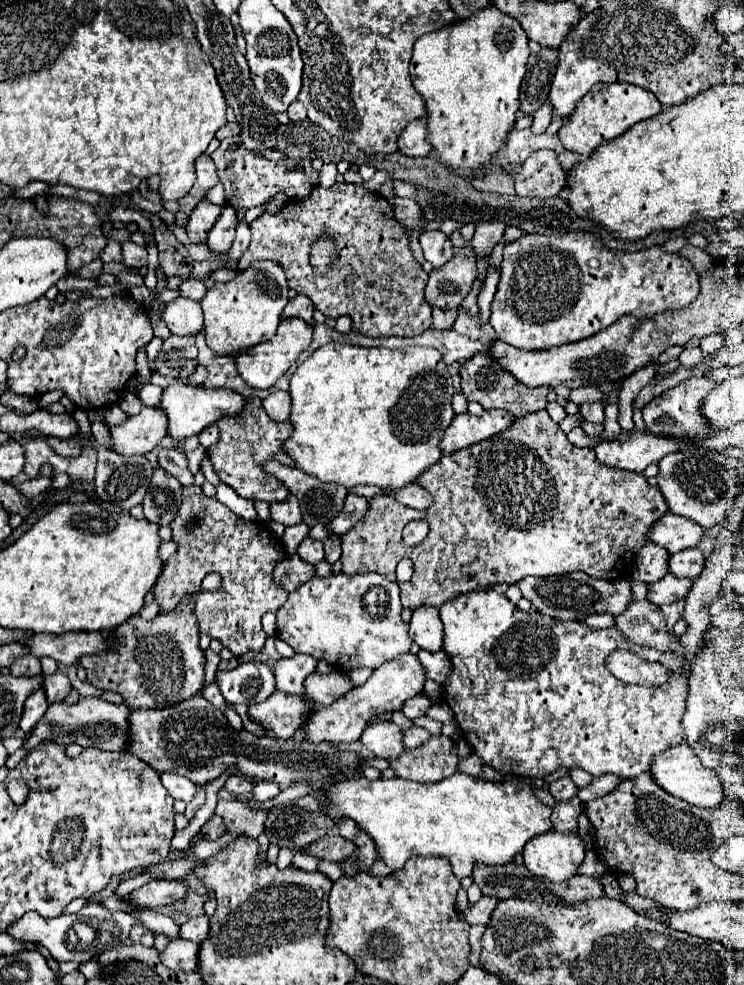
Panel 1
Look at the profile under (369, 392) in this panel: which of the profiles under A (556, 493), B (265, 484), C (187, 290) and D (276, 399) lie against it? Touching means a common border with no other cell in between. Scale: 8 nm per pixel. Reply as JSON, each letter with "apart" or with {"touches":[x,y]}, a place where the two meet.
{"A":{"touches":[427,467]},"B":{"touches":[289,434]},"C":"apart","D":{"touches":[290,405]}}

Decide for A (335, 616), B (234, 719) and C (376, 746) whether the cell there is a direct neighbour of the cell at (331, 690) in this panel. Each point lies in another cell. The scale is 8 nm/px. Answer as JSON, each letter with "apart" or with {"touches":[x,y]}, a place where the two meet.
{"A":{"touches":[341,671]},"B":"apart","C":"apart"}

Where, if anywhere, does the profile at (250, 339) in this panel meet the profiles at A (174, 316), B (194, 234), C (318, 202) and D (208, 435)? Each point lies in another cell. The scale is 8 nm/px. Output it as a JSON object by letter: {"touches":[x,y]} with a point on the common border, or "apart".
{"A":{"touches":[203,315]},"B":"apart","C":{"touches":[272,261]},"D":"apart"}

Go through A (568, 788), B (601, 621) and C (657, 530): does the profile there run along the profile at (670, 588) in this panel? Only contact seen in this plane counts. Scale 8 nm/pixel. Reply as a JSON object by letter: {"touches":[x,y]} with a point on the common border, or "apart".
{"A":"apart","B":"apart","C":"apart"}

